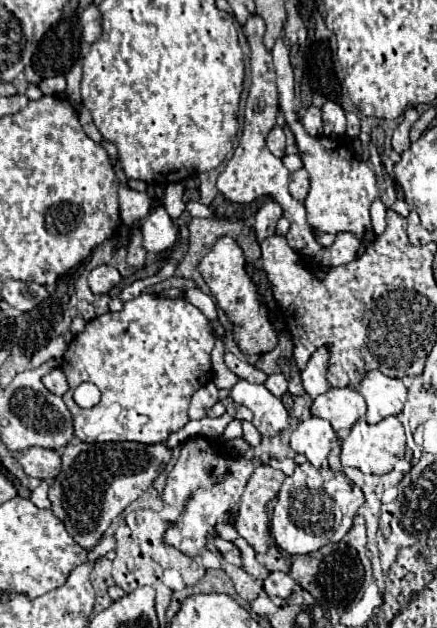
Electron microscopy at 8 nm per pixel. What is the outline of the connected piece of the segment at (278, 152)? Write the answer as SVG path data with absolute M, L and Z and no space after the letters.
M275 127L269 137L267 137L267 147L275 157L283 157L285 155L285 133L281 127Z

